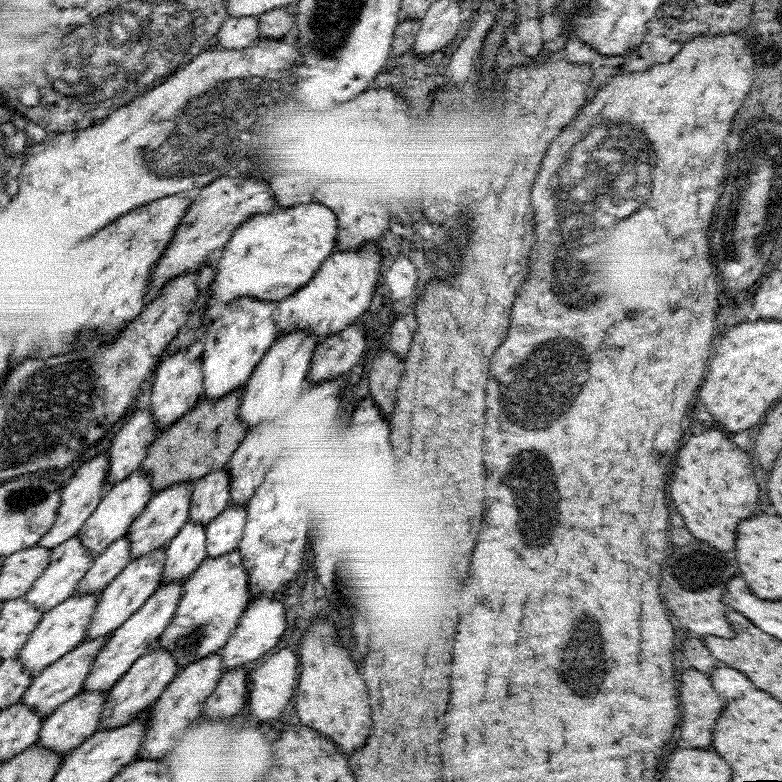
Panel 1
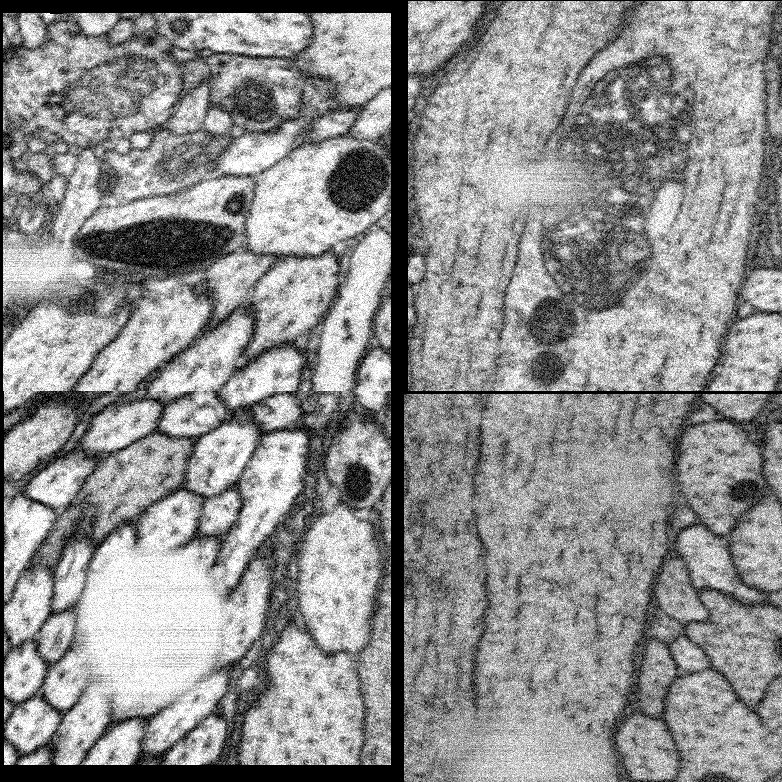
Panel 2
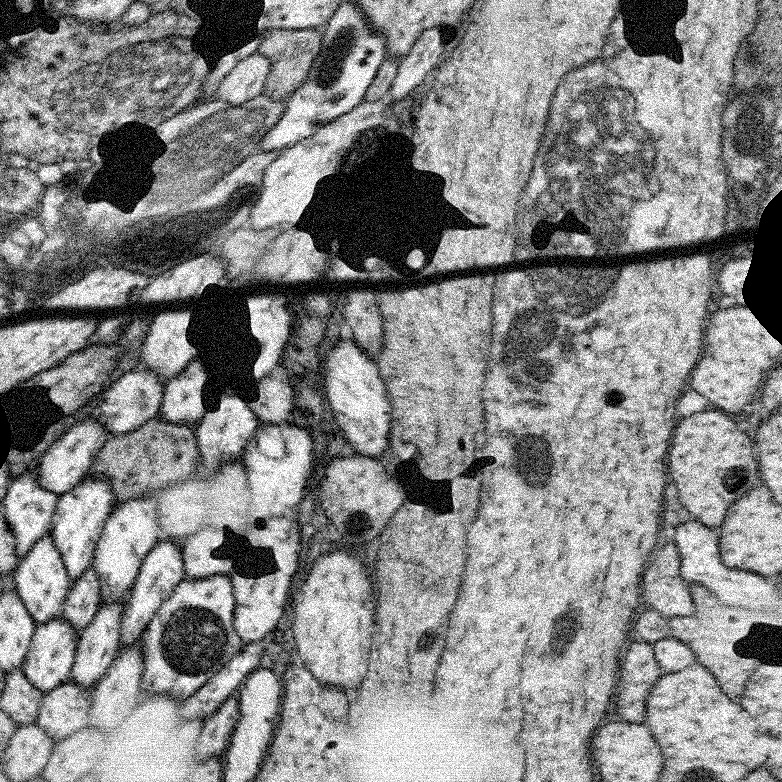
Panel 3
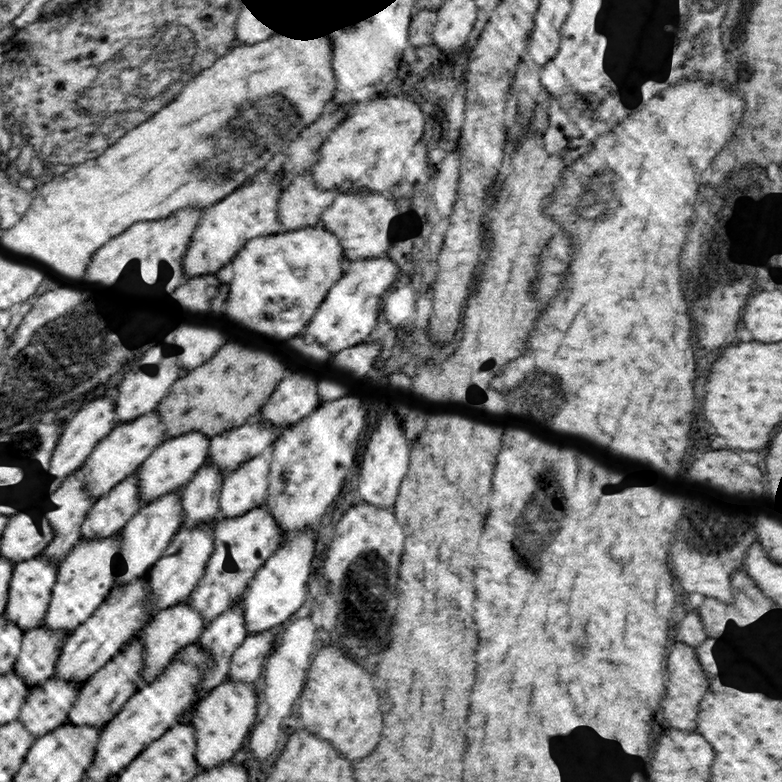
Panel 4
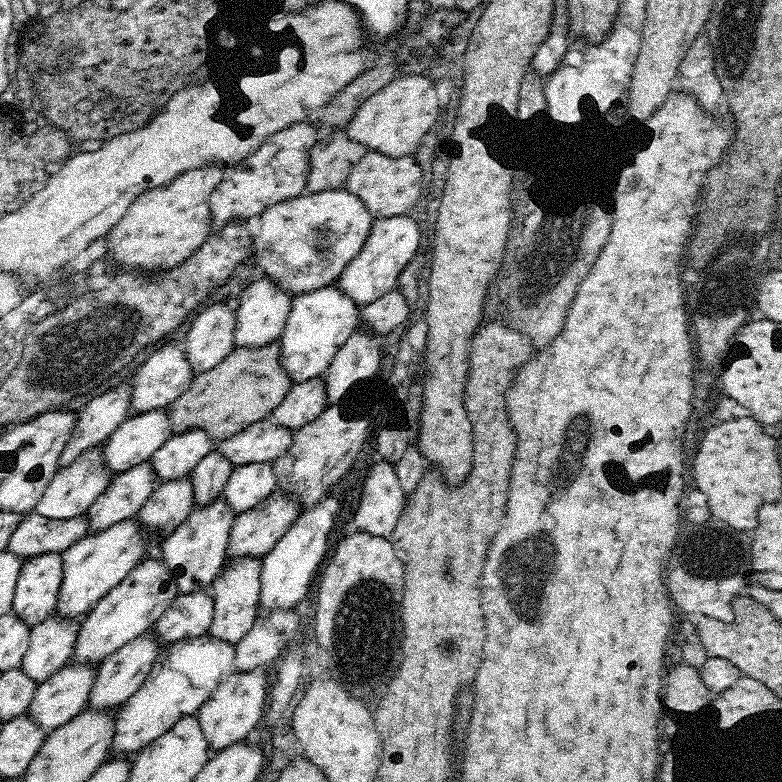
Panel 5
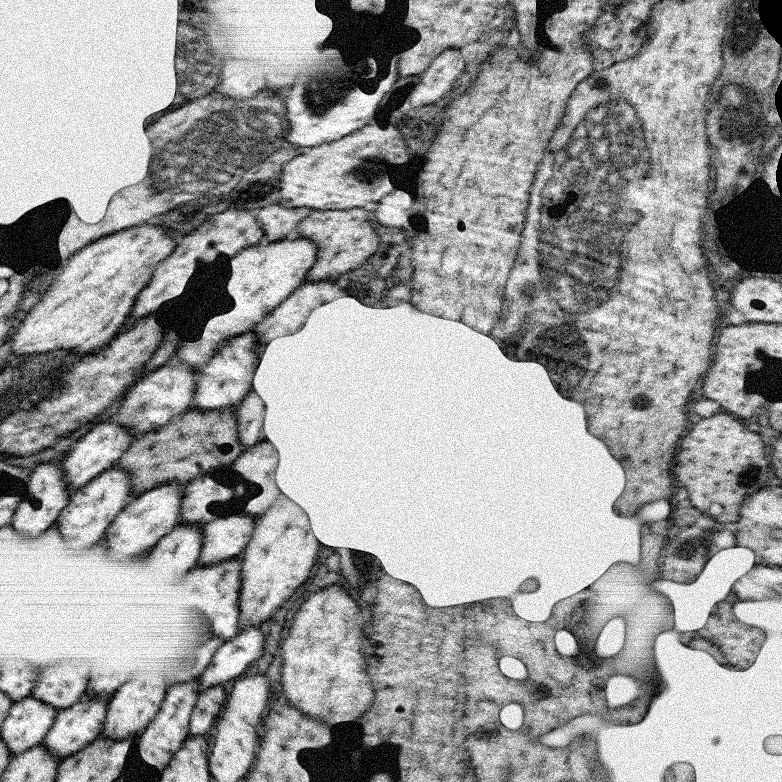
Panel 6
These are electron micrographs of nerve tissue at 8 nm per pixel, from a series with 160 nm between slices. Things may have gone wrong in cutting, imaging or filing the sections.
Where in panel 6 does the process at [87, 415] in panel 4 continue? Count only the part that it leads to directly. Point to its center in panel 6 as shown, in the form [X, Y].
[48, 494]

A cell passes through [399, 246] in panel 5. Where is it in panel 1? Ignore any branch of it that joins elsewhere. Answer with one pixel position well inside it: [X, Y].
[343, 290]

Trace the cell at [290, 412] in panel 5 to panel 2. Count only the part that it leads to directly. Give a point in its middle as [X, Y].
[219, 514]

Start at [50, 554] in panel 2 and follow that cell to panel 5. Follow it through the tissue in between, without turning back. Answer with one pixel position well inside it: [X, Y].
[224, 401]

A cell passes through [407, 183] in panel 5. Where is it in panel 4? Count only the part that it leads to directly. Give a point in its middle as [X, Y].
[368, 226]

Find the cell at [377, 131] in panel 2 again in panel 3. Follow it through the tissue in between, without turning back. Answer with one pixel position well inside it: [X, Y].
[414, 68]

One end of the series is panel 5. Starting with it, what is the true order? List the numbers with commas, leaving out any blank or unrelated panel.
5, 4, 1, 6, 3, 2

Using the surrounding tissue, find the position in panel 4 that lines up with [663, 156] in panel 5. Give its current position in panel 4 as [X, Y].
[657, 172]

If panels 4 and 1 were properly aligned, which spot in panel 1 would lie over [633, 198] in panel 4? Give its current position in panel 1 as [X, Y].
[647, 177]

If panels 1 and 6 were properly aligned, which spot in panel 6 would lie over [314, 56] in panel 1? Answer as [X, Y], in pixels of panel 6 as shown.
[327, 86]

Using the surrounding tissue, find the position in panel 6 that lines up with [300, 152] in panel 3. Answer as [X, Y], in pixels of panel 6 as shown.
[295, 165]

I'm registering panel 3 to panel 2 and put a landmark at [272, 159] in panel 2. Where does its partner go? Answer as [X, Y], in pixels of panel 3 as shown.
[280, 146]

